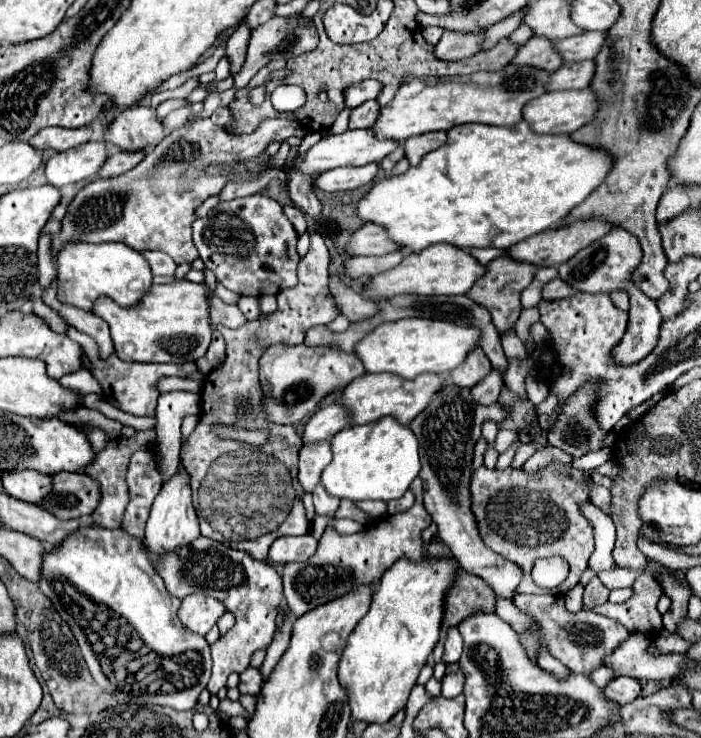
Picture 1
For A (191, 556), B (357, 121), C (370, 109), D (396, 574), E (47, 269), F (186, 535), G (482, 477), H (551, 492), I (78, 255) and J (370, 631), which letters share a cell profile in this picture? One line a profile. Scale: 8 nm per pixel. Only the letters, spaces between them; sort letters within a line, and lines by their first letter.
A
B C
D J
E
F
G H
I

